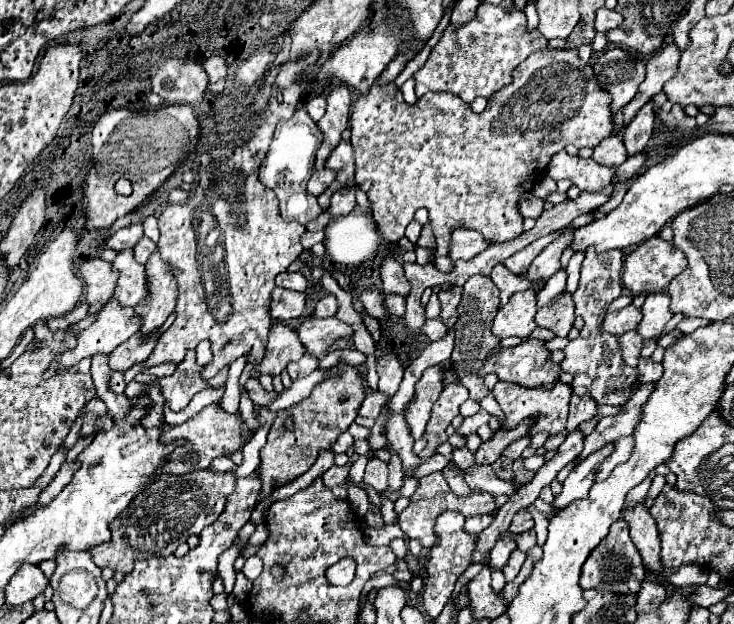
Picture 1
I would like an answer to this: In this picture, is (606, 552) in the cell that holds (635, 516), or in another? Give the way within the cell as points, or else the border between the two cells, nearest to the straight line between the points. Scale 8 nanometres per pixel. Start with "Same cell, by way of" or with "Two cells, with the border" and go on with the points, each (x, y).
Two cells, with the border (621, 517), (627, 522), (627, 527), (629, 527), (630, 538), (632, 539), (634, 546), (638, 549), (639, 555), (642, 556), (645, 569), (647, 570)

